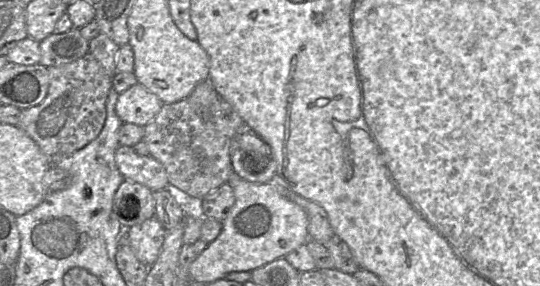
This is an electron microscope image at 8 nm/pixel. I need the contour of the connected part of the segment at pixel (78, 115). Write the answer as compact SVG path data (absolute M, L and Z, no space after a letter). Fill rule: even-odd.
M89 52L74 62L59 67L47 67L50 73L50 83L44 100L33 107L22 109L20 120L17 124L40 147L49 158L56 156L68 156L83 148L94 140L101 132L106 118L106 102L112 88L112 76Z

